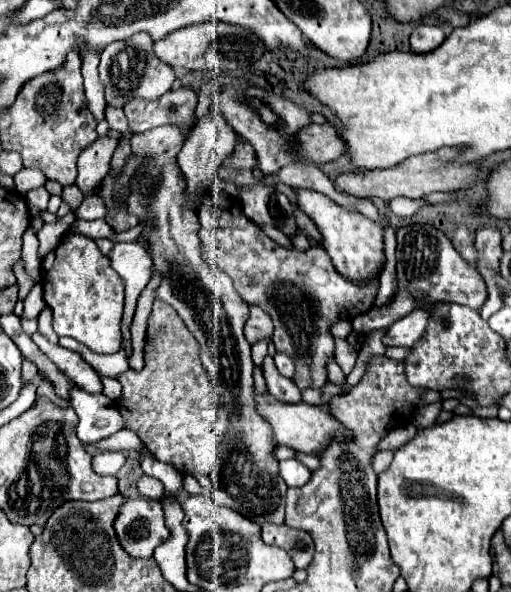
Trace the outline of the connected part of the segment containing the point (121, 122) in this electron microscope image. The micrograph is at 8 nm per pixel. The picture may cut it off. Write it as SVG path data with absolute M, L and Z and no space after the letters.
M107 108L105 115L110 129L121 131L127 139L131 139L133 133L129 128L128 120L122 109Z

